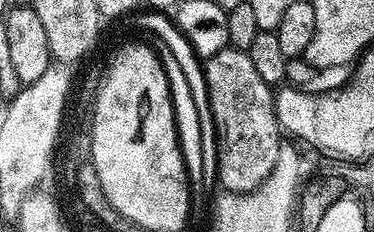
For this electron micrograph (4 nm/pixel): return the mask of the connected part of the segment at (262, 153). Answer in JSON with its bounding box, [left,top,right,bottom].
[203,47,281,193]

